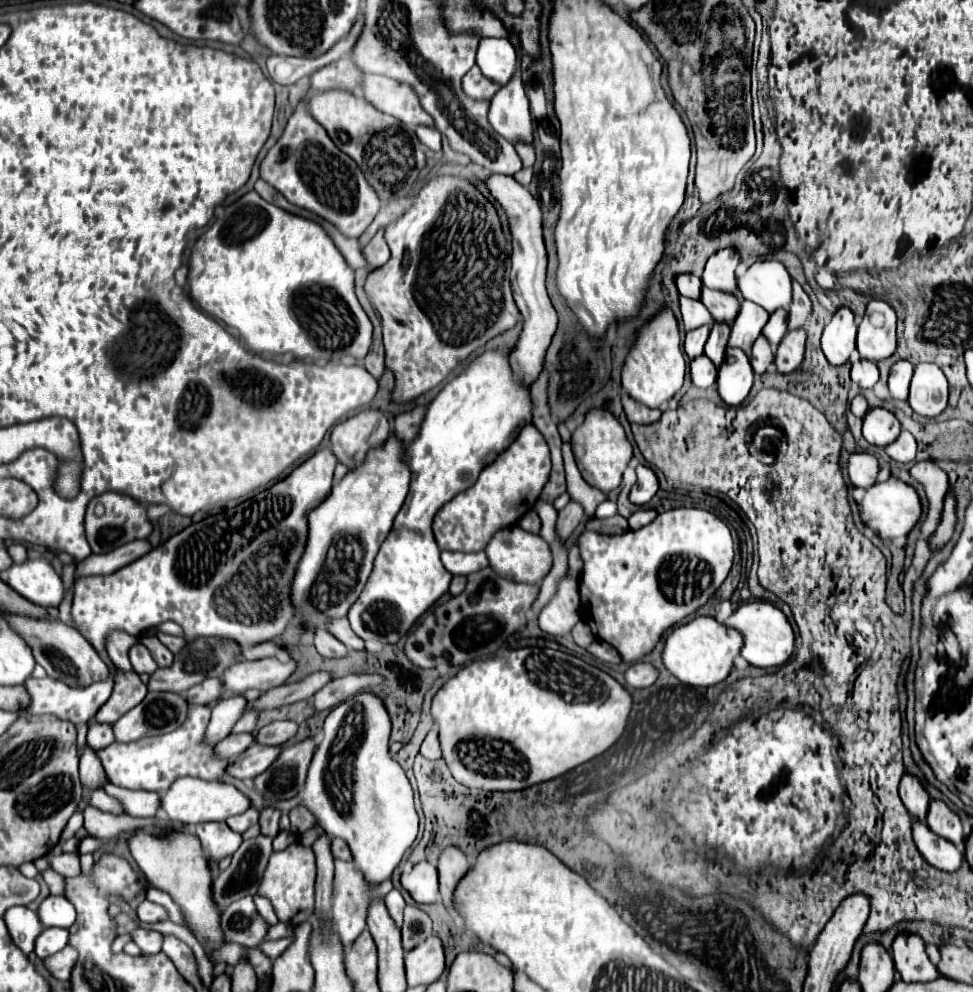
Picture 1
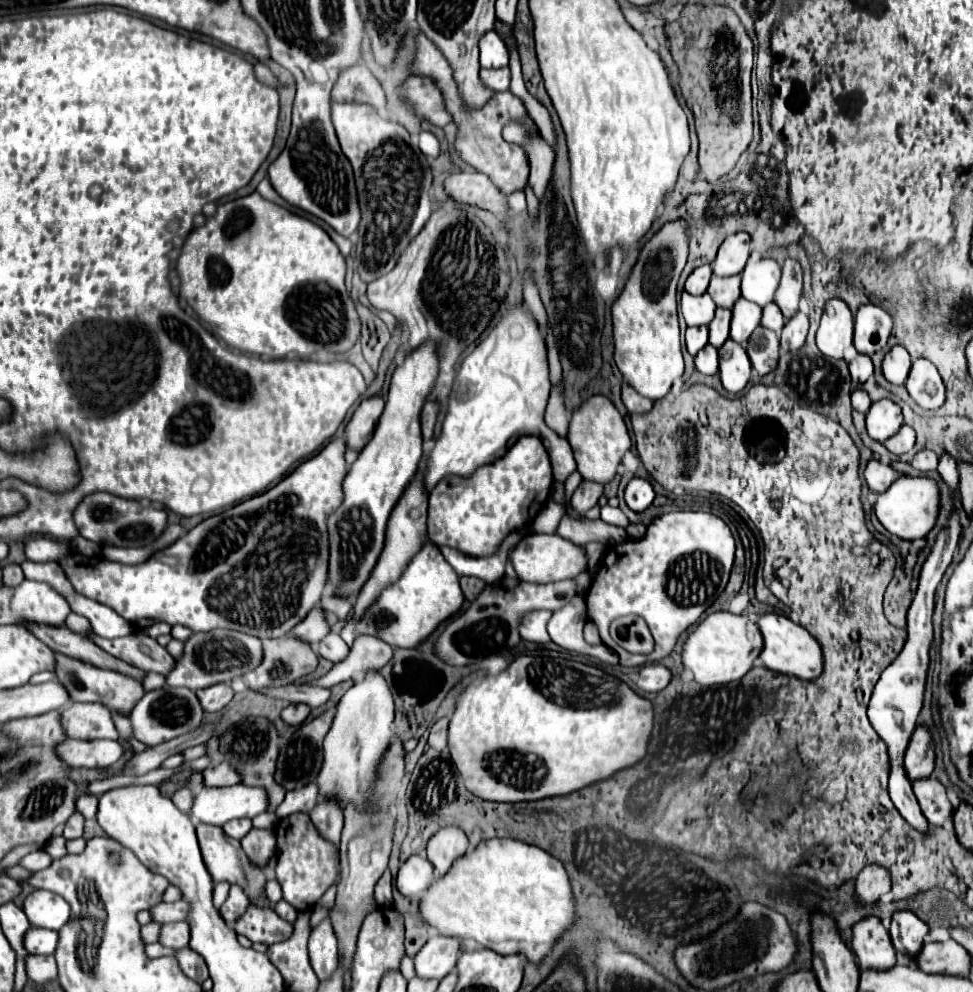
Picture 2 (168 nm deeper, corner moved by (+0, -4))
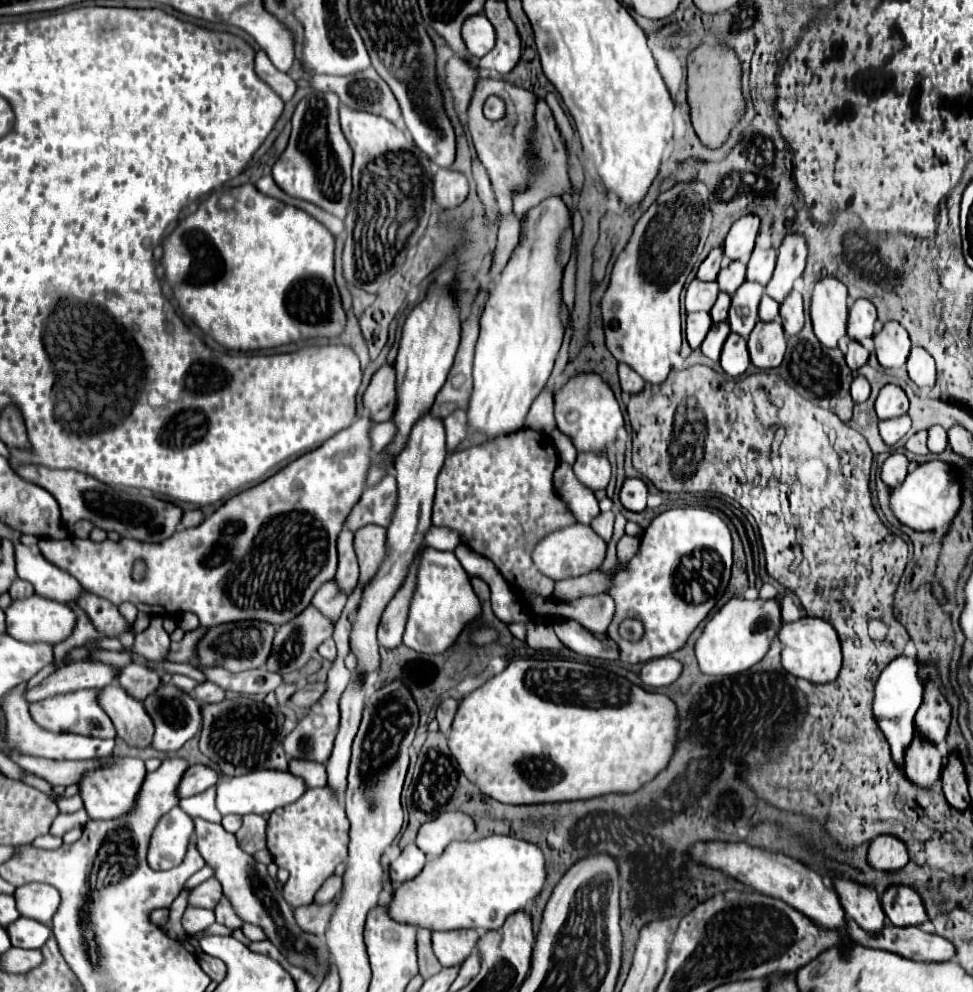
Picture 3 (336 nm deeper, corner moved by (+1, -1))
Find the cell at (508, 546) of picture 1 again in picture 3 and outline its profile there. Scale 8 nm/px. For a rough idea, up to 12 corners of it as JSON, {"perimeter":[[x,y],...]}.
{"perimeter":[[576,523],[532,551],[540,573],[558,579],[596,571],[606,543]]}

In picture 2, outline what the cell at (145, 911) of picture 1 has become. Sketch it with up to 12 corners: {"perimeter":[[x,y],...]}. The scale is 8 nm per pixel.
{"perimeter":[[185,900],[151,908],[159,924],[185,920],[189,904]]}

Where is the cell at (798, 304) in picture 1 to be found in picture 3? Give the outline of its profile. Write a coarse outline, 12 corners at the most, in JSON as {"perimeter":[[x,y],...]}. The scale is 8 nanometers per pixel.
{"perimeter":[[786,235],[766,295],[782,303],[806,265],[802,235]]}

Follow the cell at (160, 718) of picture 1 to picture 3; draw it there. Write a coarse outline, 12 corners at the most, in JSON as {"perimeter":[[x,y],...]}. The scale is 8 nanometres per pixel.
{"perimeter":[[172,685],[144,701],[152,747],[178,751],[202,725],[202,703]]}

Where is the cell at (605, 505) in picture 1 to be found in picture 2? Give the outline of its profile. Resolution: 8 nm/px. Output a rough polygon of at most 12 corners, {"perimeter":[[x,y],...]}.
{"perimeter":[[601,508],[601,520],[615,526],[629,524],[619,508]]}

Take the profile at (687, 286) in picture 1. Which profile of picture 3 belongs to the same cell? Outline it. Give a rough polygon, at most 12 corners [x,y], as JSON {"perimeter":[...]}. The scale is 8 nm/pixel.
{"perimeter":[[722,247],[700,263],[696,279],[714,281],[720,271]]}

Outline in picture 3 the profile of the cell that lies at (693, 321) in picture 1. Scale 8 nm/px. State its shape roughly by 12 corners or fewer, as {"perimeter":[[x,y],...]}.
{"perimeter":[[694,279],[686,289],[686,313],[710,311],[718,285]]}

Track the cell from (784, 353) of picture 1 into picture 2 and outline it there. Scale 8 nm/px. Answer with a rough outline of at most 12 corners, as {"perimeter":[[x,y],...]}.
{"perimeter":[[799,310],[781,332],[781,348],[797,350],[809,330],[807,316]]}

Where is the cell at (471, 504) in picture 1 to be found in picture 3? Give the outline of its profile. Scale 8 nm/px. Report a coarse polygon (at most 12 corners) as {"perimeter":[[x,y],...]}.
{"perimeter":[[526,427],[450,453],[432,523],[520,599],[530,551],[574,523],[552,439]]}

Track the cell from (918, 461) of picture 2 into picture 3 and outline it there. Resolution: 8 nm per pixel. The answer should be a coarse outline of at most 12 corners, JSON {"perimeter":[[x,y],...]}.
{"perimeter":[[926,431],[912,435],[906,449],[914,455],[928,455]]}

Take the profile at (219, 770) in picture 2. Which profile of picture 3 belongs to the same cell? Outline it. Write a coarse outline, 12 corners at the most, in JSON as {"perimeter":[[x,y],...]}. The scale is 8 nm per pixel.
{"perimeter":[[192,765],[178,787],[180,799],[202,793],[220,781],[206,765]]}

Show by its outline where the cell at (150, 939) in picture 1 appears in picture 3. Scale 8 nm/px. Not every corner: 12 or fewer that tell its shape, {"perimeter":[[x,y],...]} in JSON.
{"perimeter":[[188,907],[182,929],[196,935],[214,923],[214,911]]}

